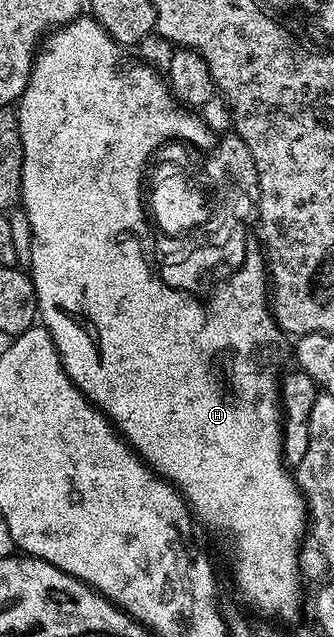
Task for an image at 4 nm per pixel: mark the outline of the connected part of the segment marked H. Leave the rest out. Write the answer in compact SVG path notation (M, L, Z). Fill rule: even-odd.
M77 17L70 23L57 26L55 30L41 42L36 52L36 59L32 62L30 81L18 100L16 116L18 117L18 125L20 126L20 132L22 133L22 153L24 154L19 202L22 204L23 211L29 219L30 229L32 230L32 251L29 253L27 262L30 264L32 284L36 290L36 310L38 312L38 319L43 327L51 333L54 345L60 354L60 365L70 377L72 384L74 384L74 386L76 386L77 389L108 418L109 423L111 423L112 426L119 431L121 437L132 446L132 450L135 451L161 479L167 479L169 483L173 483L176 486L180 494L183 495L184 501L188 504L193 516L195 516L199 522L201 519L210 530L222 531L232 538L232 575L236 578L236 587L240 590L241 597L244 598L250 606L257 607L260 611L268 611L274 615L281 615L284 619L292 619L296 615L296 610L300 607L300 538L302 538L303 535L305 538L306 528L309 526L310 520L308 517L308 504L304 502L304 494L300 492L300 486L296 484L293 472L290 470L288 464L284 462L284 449L286 444L284 442L284 425L282 422L282 408L280 405L280 379L278 378L278 374L276 375L276 362L280 359L280 346L283 345L284 339L286 340L286 335L285 332L280 330L279 325L276 323L276 319L272 316L272 309L270 306L270 280L268 278L266 260L259 250L249 250L244 263L237 266L235 270L231 272L230 275L233 275L213 293L212 300L210 300L208 304L199 303L199 301L196 300L197 296L195 294L187 291L175 291L172 288L168 288L160 279L159 274L154 273L154 267L151 267L151 265L148 264L148 259L144 256L144 243L140 240L148 231L147 225L144 224L146 203L143 198L140 200L140 174L142 174L142 176L145 174L146 168L149 166L154 152L157 149L162 148L165 144L170 144L173 141L179 141L185 145L200 143L203 139L210 138L212 131L198 116L196 116L199 114L197 114L195 110L182 107L176 102L176 98L172 96L172 89L168 86L165 76L161 74L161 72L159 75L154 68L147 67L144 63L135 63L130 56L124 54L128 54L126 53L125 48L121 46L121 44L114 42L110 37L110 33L106 33L106 29L102 29L102 25L97 19L91 17Z

